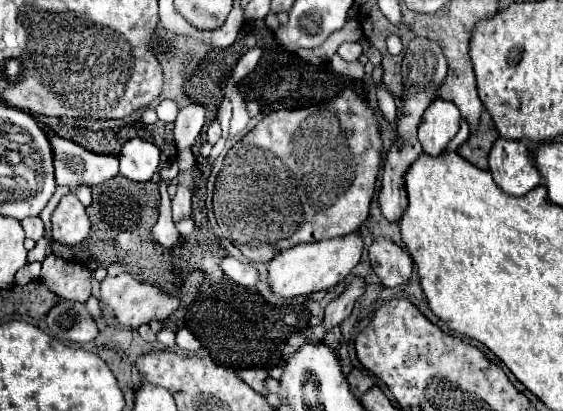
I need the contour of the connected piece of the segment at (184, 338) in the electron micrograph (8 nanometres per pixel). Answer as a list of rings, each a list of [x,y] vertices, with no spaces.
[[[180,329],[180,331],[176,333],[176,345],[178,345],[180,349],[188,351],[188,353],[194,353],[194,351],[200,347],[198,339],[196,339],[188,329]]]

